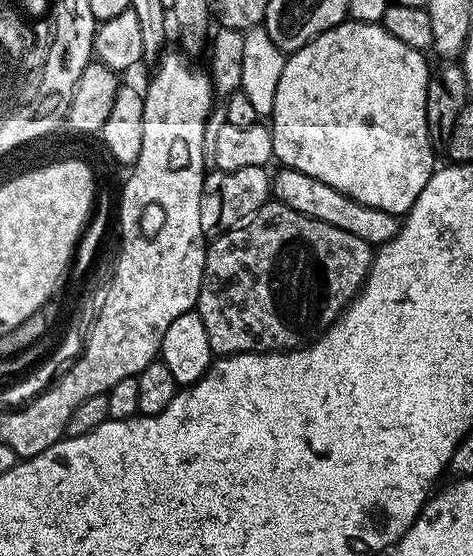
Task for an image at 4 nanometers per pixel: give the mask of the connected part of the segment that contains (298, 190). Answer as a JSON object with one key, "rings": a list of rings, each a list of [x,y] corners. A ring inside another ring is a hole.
{"rings":[[[290,166],[278,169],[278,171],[278,174],[274,173],[271,178],[271,194],[276,201],[287,204],[287,208],[295,208],[295,212],[303,212],[303,216],[323,220],[323,224],[335,224],[335,228],[343,228],[343,232],[351,232],[351,236],[359,236],[359,240],[363,240],[374,248],[381,246],[384,242],[390,242],[397,235],[398,215],[383,212],[383,208],[371,208],[359,204],[359,200],[351,200],[351,196],[331,188],[331,184],[323,184],[323,180],[315,180],[315,176],[307,176],[307,172],[299,172]]]}

